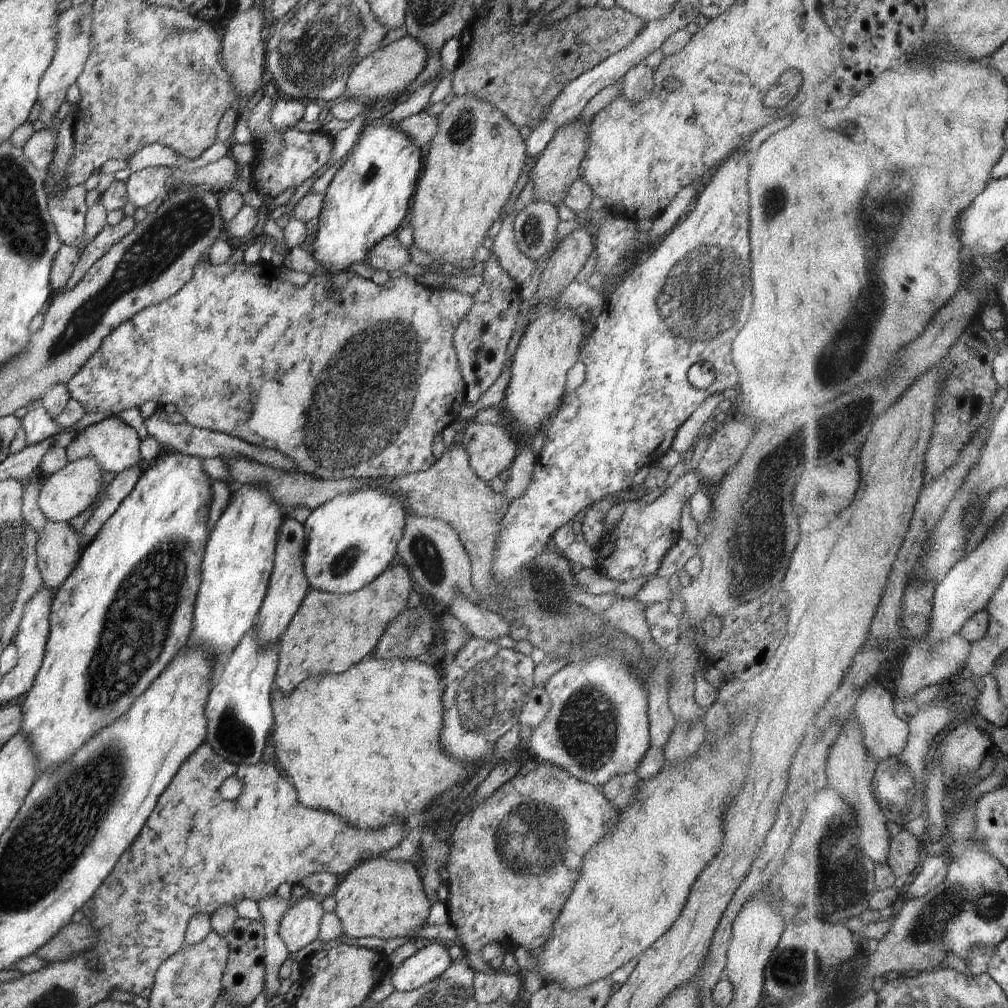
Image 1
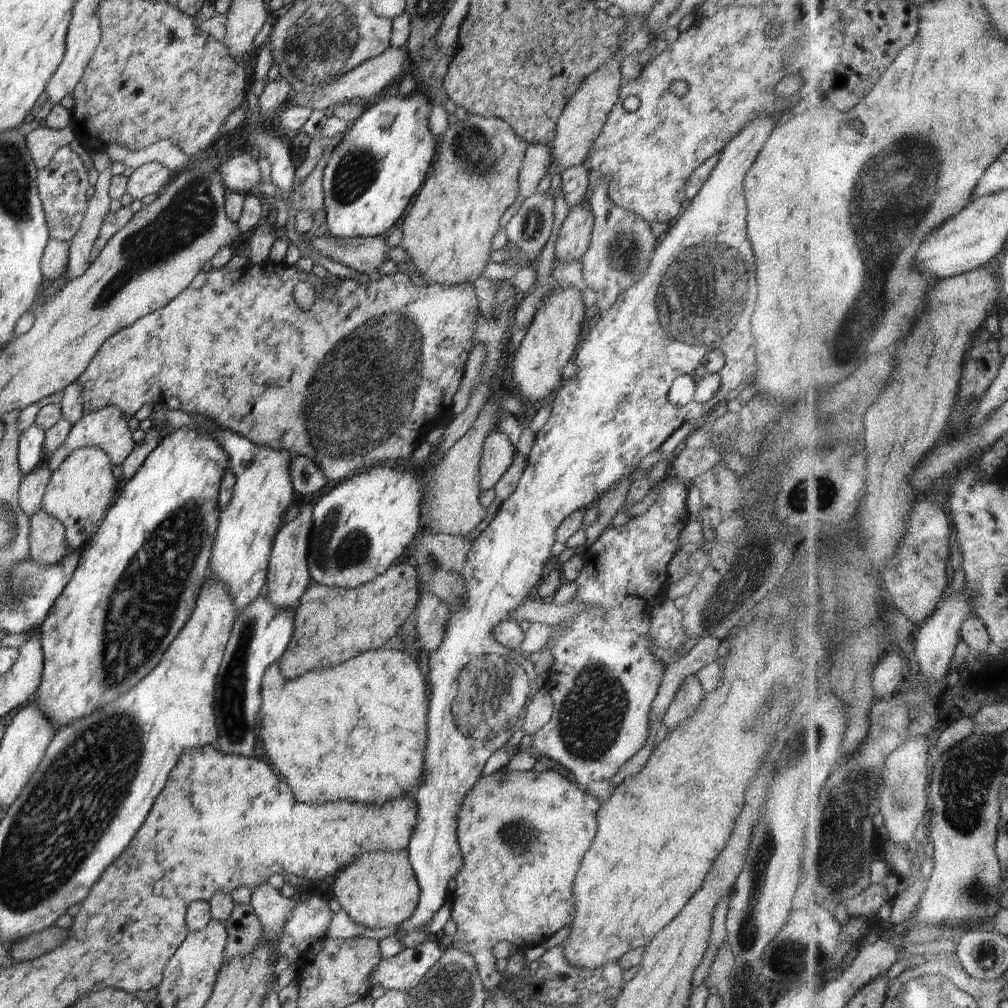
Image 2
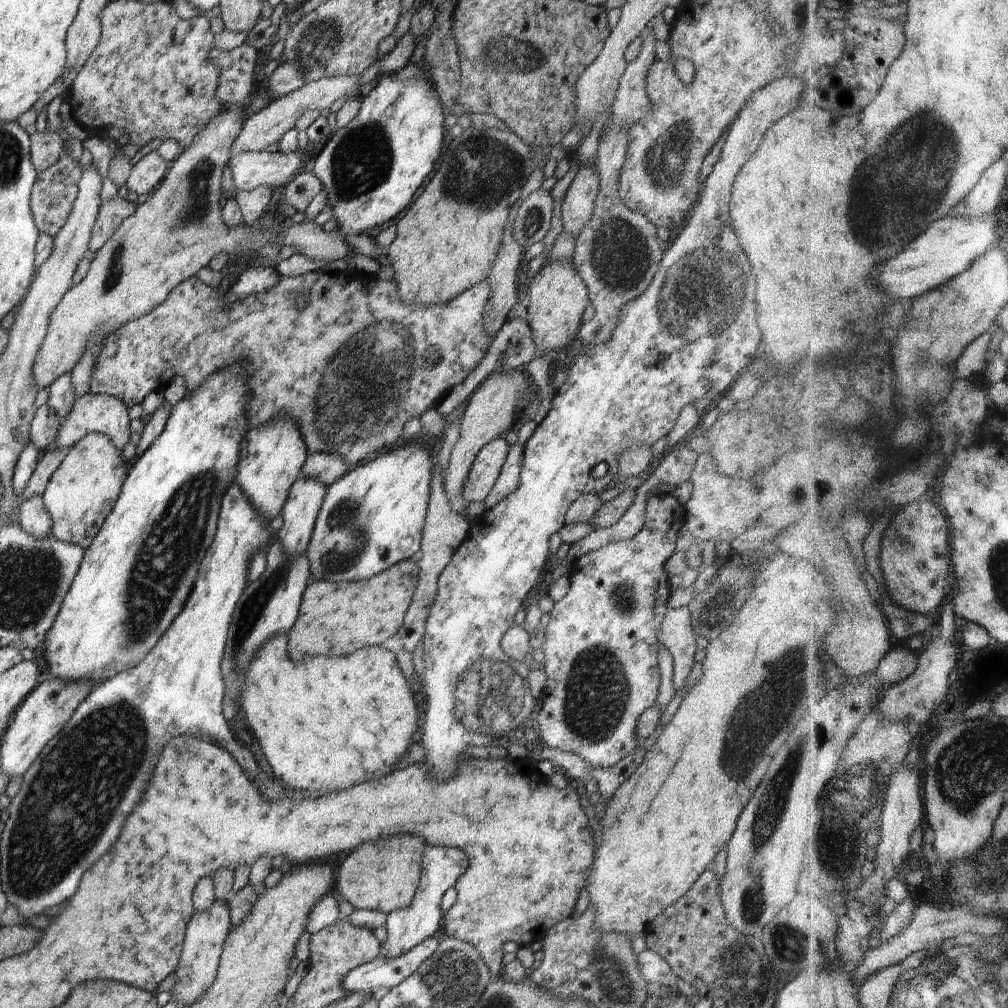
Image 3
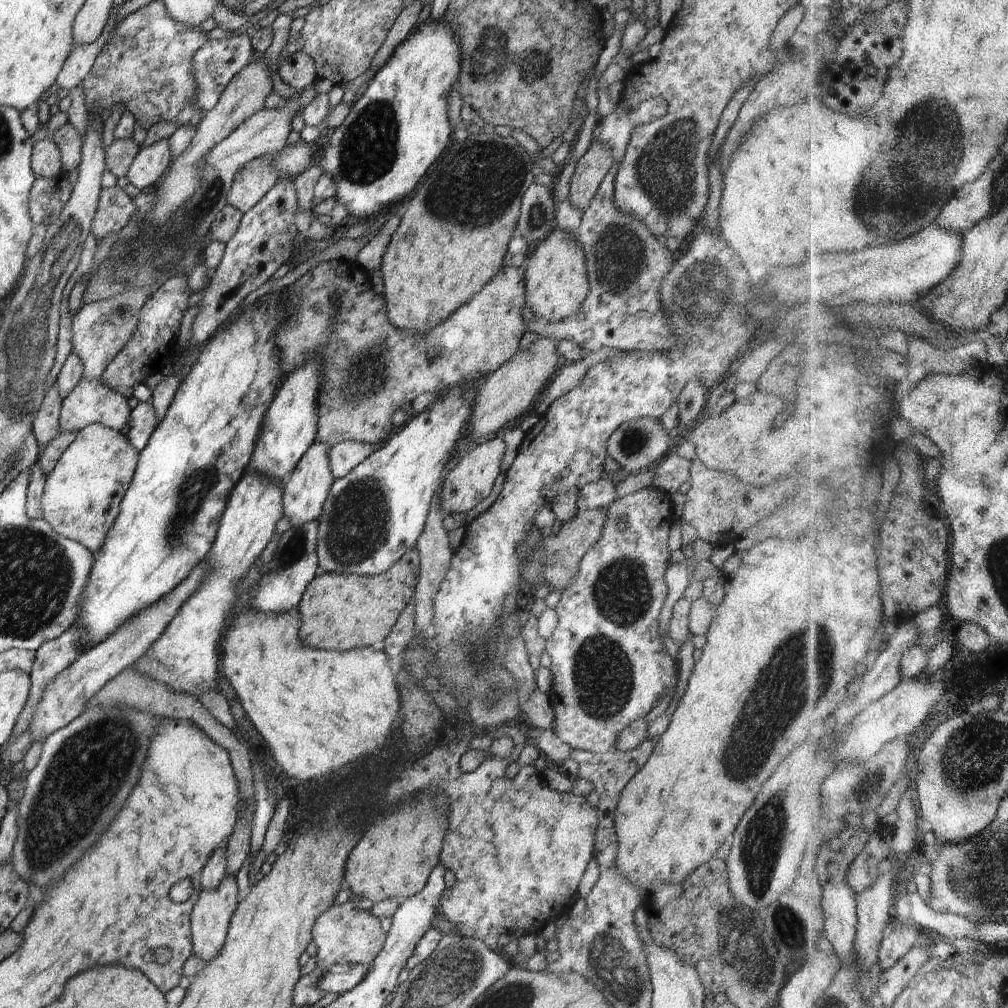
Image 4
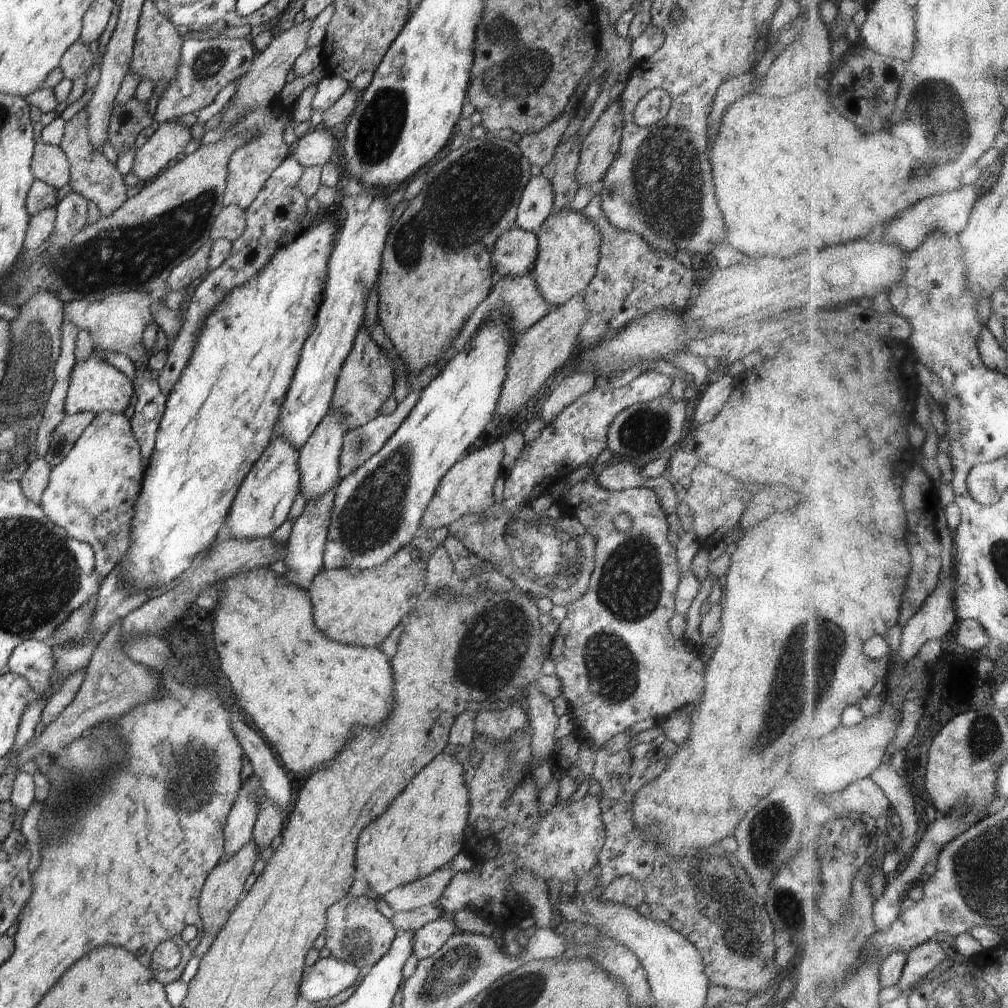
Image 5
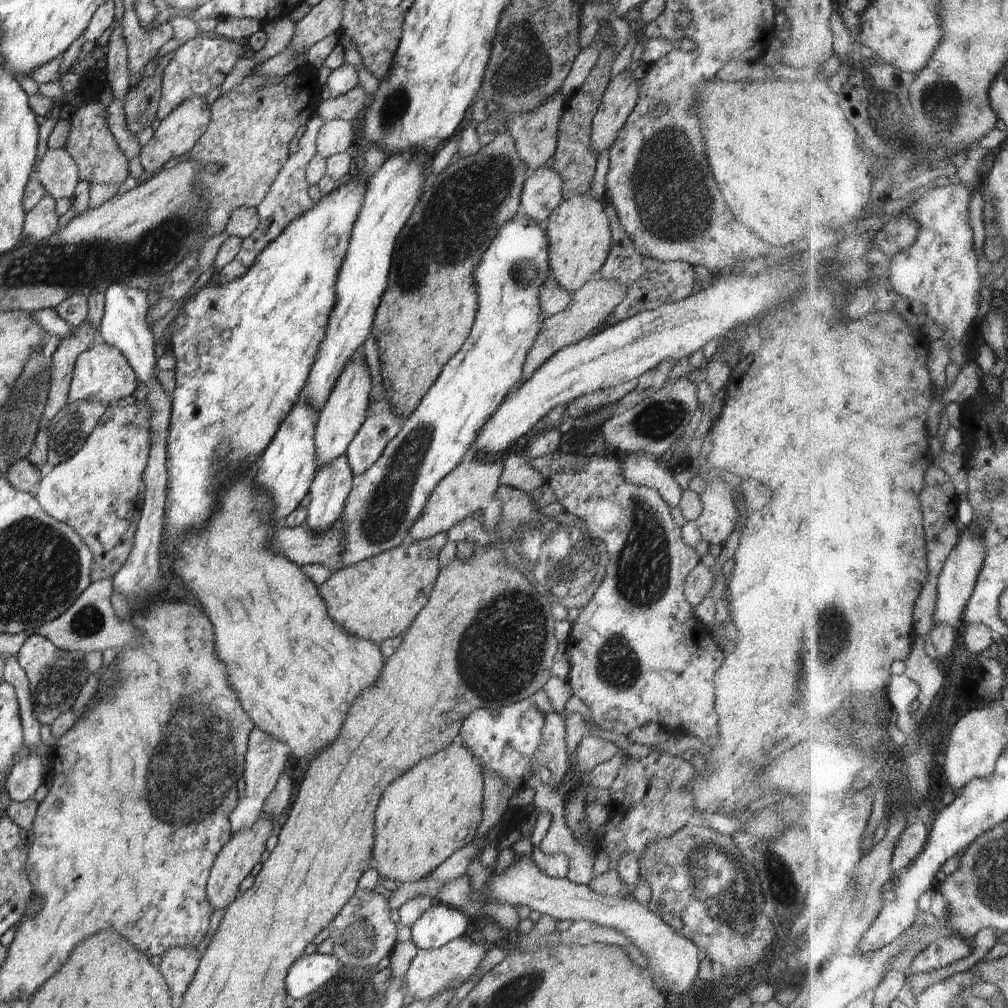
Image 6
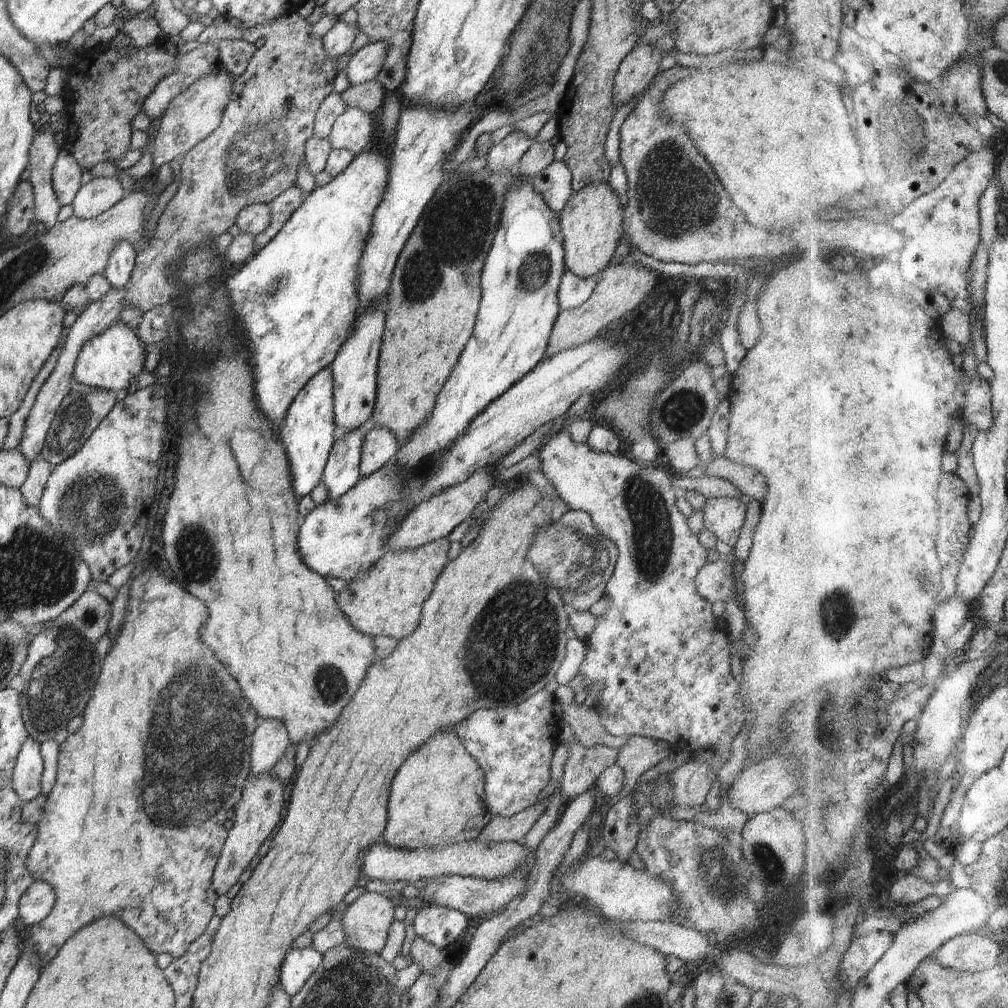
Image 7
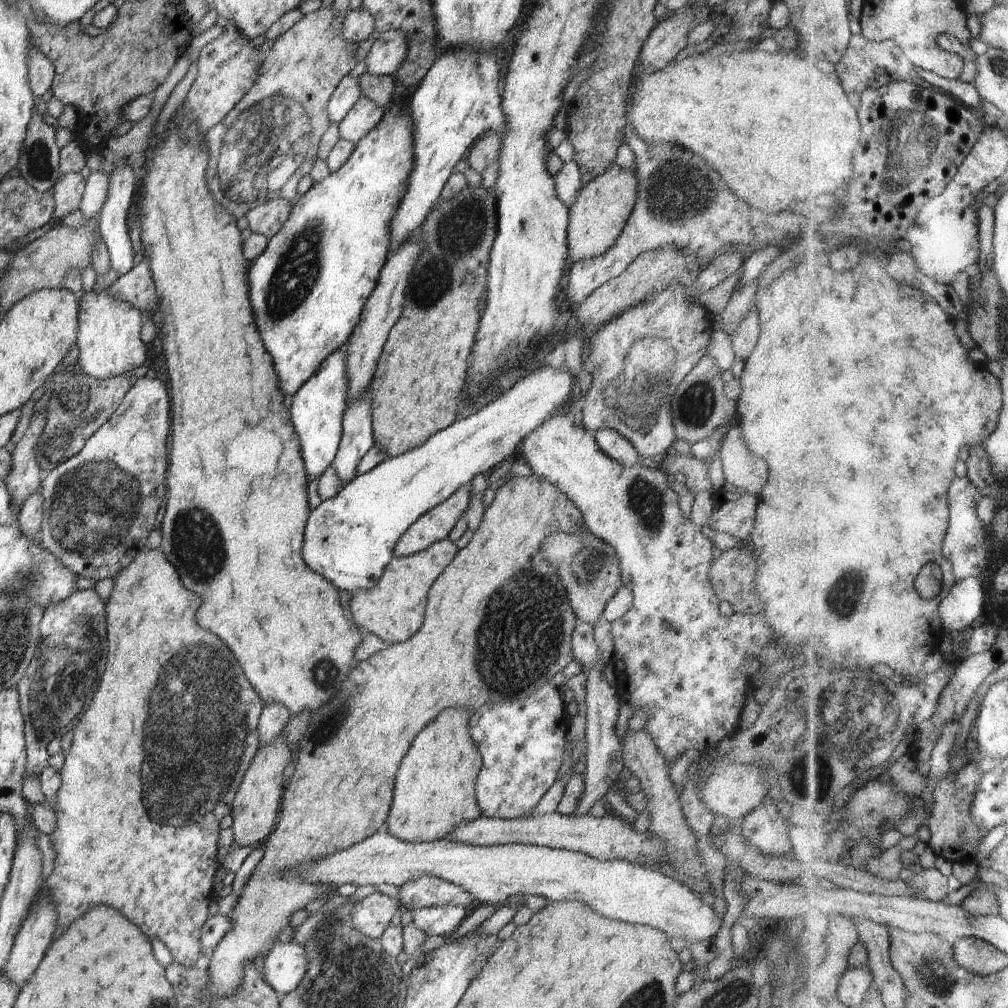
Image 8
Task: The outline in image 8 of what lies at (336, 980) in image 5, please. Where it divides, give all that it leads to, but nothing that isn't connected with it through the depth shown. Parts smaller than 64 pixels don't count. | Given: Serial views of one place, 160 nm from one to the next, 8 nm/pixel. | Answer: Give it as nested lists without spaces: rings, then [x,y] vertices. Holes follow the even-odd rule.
[[[276,941],[264,958],[264,983],[281,996],[296,990],[306,976],[308,956],[300,944]]]

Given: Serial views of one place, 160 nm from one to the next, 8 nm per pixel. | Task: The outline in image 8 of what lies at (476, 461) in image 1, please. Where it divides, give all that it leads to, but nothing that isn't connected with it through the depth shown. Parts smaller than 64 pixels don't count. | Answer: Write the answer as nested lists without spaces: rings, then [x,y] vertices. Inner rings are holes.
[[[464,484],[457,492],[454,492],[448,500],[442,502],[426,512],[419,520],[416,520],[407,532],[398,540],[393,555],[413,556],[423,552],[440,540],[445,540],[461,520],[464,512],[470,504],[471,488]]]

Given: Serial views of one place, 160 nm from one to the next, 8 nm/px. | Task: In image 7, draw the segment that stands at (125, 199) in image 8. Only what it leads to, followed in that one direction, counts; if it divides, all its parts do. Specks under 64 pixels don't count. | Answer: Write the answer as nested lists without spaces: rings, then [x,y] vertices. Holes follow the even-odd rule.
[[[118,242],[118,246],[112,250],[112,256],[110,256],[103,274],[112,288],[120,290],[126,286],[130,281],[136,258],[132,244]]]

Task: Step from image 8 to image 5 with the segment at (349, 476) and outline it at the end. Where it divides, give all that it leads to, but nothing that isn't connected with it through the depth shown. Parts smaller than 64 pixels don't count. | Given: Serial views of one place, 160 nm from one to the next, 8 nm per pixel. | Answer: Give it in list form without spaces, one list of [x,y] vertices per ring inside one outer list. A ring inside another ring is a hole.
[[[342,476],[334,483],[330,491],[306,503],[304,511],[294,522],[290,537],[286,542],[287,551],[283,559],[289,570],[286,576],[284,576],[284,580],[290,582],[290,585],[296,584],[296,586],[306,590],[313,578],[324,569],[323,556],[325,553],[327,532],[332,507],[334,506],[335,494],[341,480]],[[292,580],[294,580],[294,584],[292,584]]]

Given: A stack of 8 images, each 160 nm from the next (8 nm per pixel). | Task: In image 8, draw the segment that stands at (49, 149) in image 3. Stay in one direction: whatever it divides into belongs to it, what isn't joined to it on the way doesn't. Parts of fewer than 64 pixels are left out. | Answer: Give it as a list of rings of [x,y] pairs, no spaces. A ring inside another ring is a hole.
[[[68,172],[56,180],[53,187],[55,208],[54,220],[60,220],[67,214],[78,210],[85,190],[85,180],[80,173]]]

